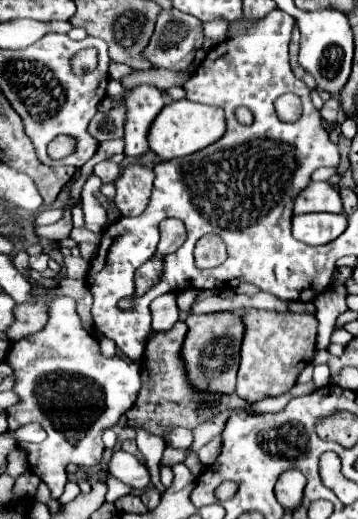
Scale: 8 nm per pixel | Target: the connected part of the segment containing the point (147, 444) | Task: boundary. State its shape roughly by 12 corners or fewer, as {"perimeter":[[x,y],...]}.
{"perimeter":[[136,431],[151,483],[163,494],[159,463],[166,443],[148,431]]}

